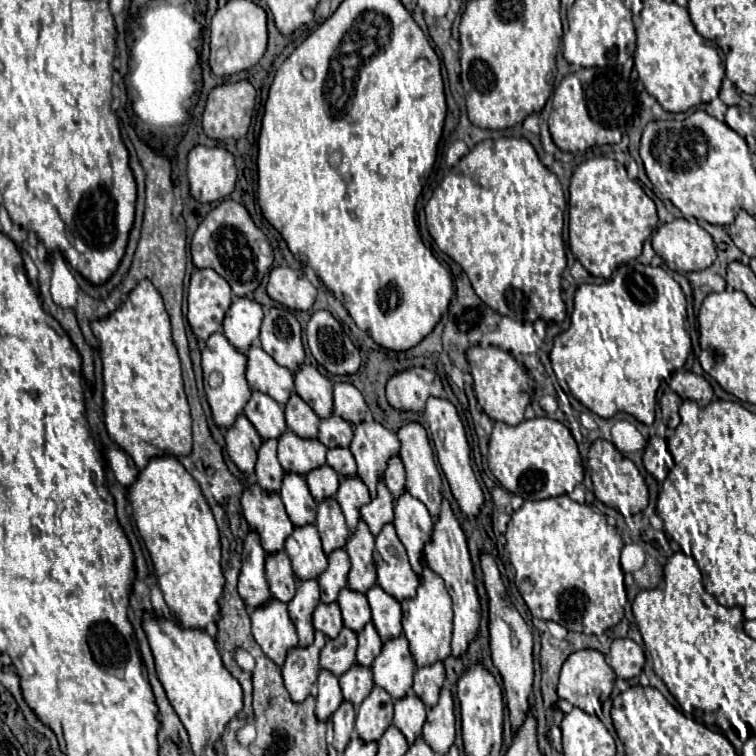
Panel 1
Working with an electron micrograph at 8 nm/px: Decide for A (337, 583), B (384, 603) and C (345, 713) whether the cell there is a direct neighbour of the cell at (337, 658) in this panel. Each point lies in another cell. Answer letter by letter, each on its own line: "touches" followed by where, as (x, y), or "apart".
A: apart
B: apart
C: apart

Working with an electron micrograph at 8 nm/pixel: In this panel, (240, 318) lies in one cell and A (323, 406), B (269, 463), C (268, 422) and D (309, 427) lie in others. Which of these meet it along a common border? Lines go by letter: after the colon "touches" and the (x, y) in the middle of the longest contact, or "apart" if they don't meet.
A: apart
B: apart
C: apart
D: apart

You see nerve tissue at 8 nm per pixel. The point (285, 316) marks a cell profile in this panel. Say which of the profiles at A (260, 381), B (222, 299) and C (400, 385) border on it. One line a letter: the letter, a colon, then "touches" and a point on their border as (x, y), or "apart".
A: touches (273, 358)
B: apart
C: apart

